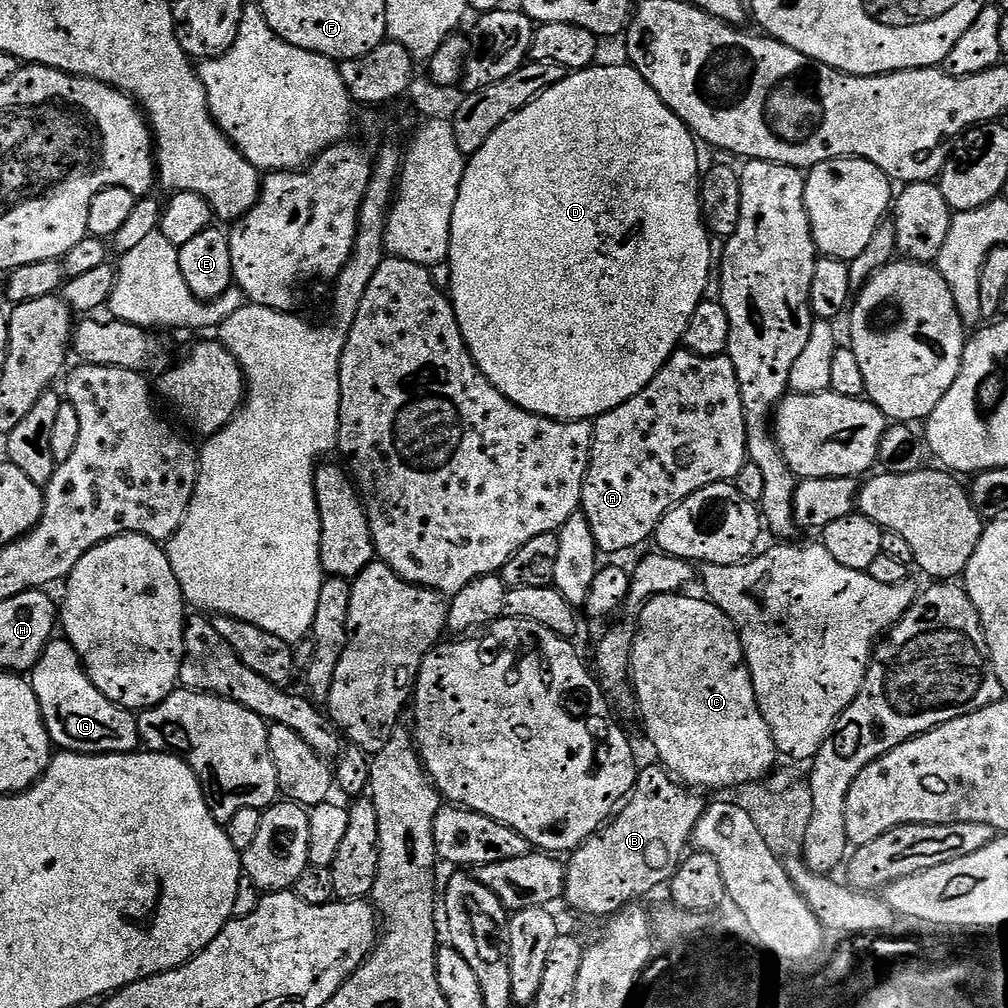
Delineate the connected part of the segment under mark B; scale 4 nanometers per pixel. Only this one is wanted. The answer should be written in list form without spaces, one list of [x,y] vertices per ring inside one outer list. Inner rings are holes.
[[[652,762],[649,768],[641,767],[636,777],[636,786],[632,790],[632,795],[628,797],[626,803],[615,813],[614,819],[599,833],[598,838],[587,840],[581,844],[575,852],[567,857],[566,867],[564,870],[564,895],[563,899],[568,900],[568,904],[576,912],[585,912],[588,916],[604,916],[603,918],[611,918],[616,913],[622,911],[623,908],[635,905],[643,896],[651,894],[655,888],[660,888],[669,883],[673,874],[676,873],[676,867],[680,865],[682,857],[689,851],[690,845],[693,843],[692,835],[698,826],[698,822],[702,818],[706,807],[706,800],[703,800],[699,791],[693,790],[691,787],[685,786],[681,781],[673,778],[659,763]]]

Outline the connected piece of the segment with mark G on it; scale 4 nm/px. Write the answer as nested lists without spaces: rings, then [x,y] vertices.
[[[56,638],[45,646],[30,673],[30,683],[38,698],[48,737],[57,749],[105,756],[126,754],[141,747],[137,713],[110,702],[110,698],[94,686],[80,656],[67,639]]]

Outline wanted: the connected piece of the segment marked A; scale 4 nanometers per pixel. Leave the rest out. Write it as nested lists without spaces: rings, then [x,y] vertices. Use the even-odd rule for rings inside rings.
[[[677,350],[672,357],[662,366],[662,370],[652,379],[644,389],[634,398],[622,402],[614,410],[597,416],[594,421],[592,434],[592,455],[588,461],[588,473],[584,475],[584,485],[580,495],[580,508],[584,517],[590,522],[590,530],[594,530],[594,542],[601,553],[624,552],[627,548],[636,548],[653,539],[656,527],[660,520],[670,509],[678,506],[688,496],[693,496],[698,490],[702,490],[711,484],[722,484],[735,481],[738,470],[748,460],[748,427],[742,410],[742,394],[738,386],[738,374],[734,374],[734,366],[727,355],[722,356],[696,356],[687,350]]]

